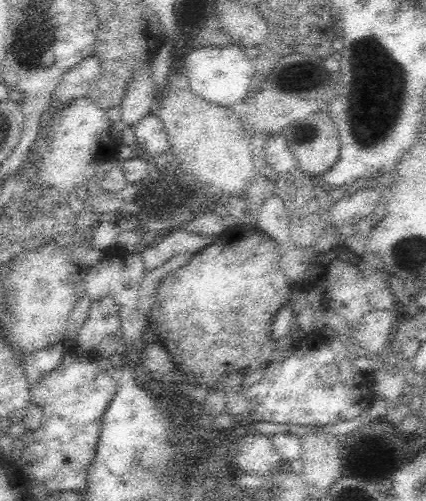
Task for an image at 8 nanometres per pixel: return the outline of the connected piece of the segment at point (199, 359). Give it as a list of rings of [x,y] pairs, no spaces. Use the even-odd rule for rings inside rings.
[[[237,224],[221,233],[217,243],[206,245],[191,261],[170,273],[161,281],[151,308],[149,329],[161,335],[161,343],[170,353],[171,361],[181,374],[197,381],[198,386],[210,387],[225,375],[237,373],[261,355],[263,345],[271,338],[271,328],[283,297],[289,291],[288,277],[280,266],[280,245],[255,225]]]

